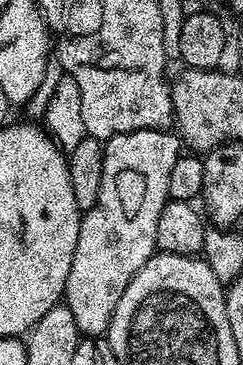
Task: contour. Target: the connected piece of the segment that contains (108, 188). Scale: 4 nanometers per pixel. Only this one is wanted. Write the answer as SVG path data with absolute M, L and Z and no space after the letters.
M135 130L104 141L103 186L96 206L81 217L79 242L63 297L63 303L75 314L77 329L86 337L108 333L123 290L158 251L155 230L163 206L170 201L167 182L171 166L183 152L182 141L173 134L169 130Z

